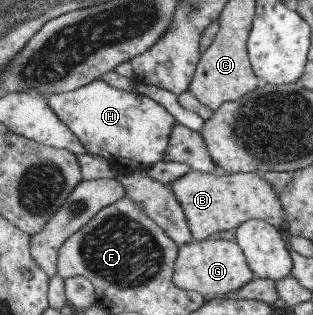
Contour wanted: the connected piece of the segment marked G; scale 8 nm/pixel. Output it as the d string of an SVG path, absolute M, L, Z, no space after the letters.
M211 237L181 245L178 249L177 262L173 267L173 283L178 288L184 291L197 291L208 299L226 297L253 279L243 253L236 243Z

